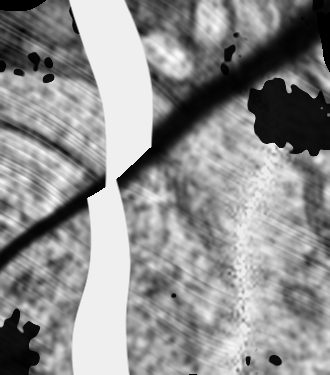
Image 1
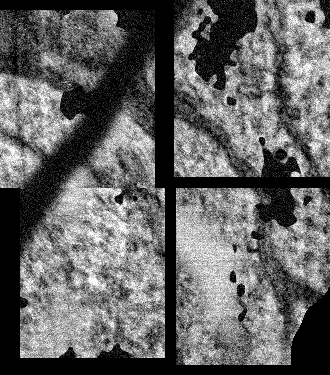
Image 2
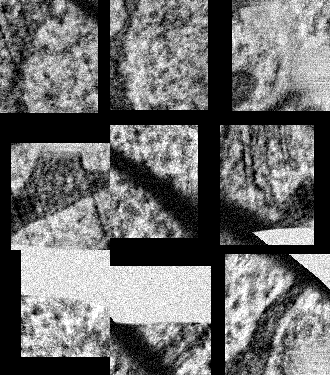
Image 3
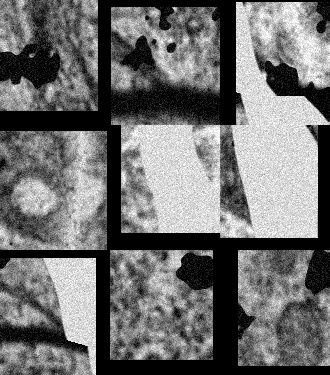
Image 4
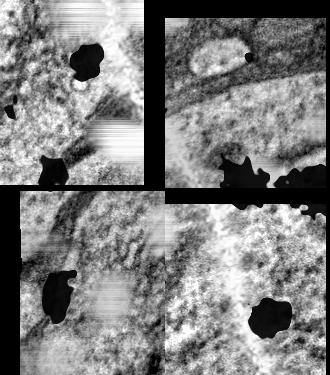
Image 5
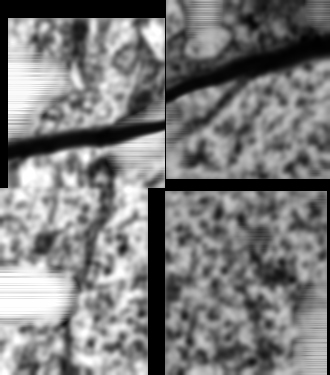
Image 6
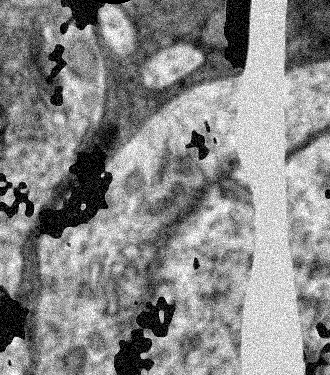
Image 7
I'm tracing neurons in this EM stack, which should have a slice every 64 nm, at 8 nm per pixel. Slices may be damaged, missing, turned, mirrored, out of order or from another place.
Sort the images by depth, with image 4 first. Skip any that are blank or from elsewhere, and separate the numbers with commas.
4, 6, 2, 1, 7, 5, 3

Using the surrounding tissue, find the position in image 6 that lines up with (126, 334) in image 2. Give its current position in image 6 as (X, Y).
(119, 313)

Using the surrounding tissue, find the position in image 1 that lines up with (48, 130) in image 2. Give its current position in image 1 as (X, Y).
(43, 112)

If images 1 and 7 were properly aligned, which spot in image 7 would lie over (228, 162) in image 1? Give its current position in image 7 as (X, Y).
(93, 245)

